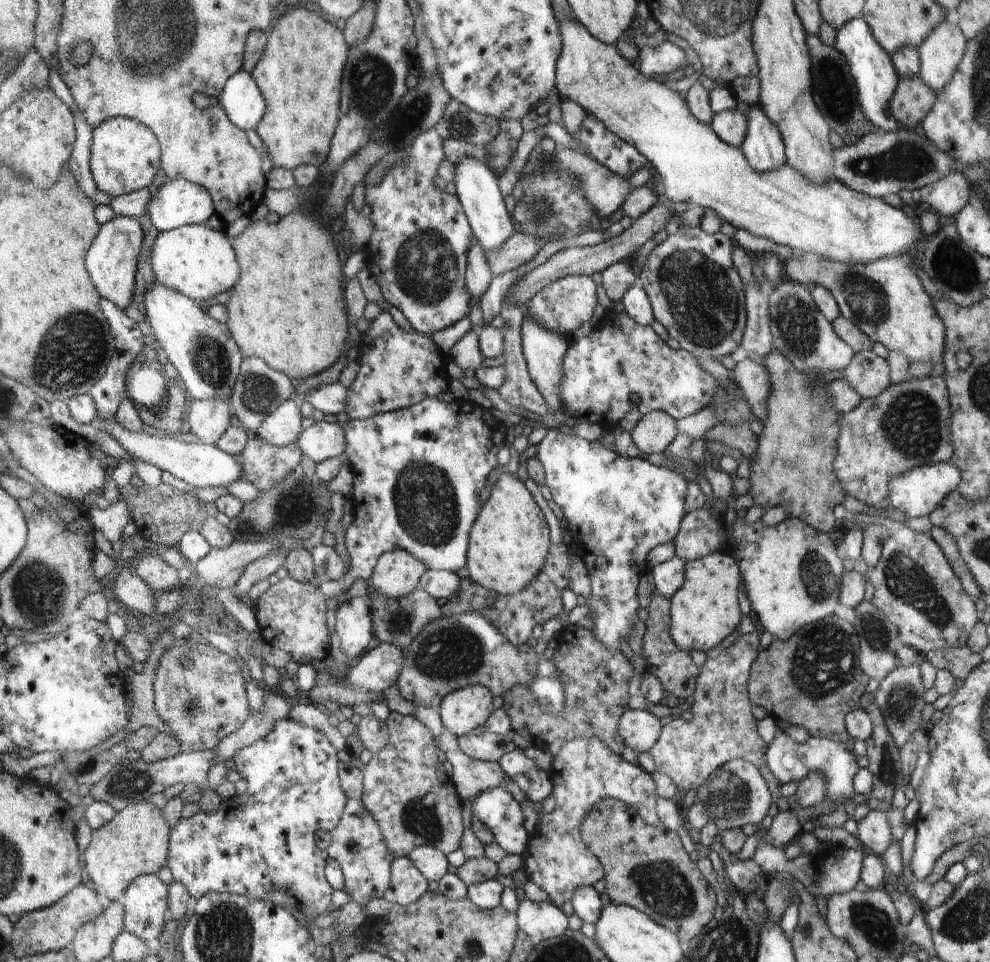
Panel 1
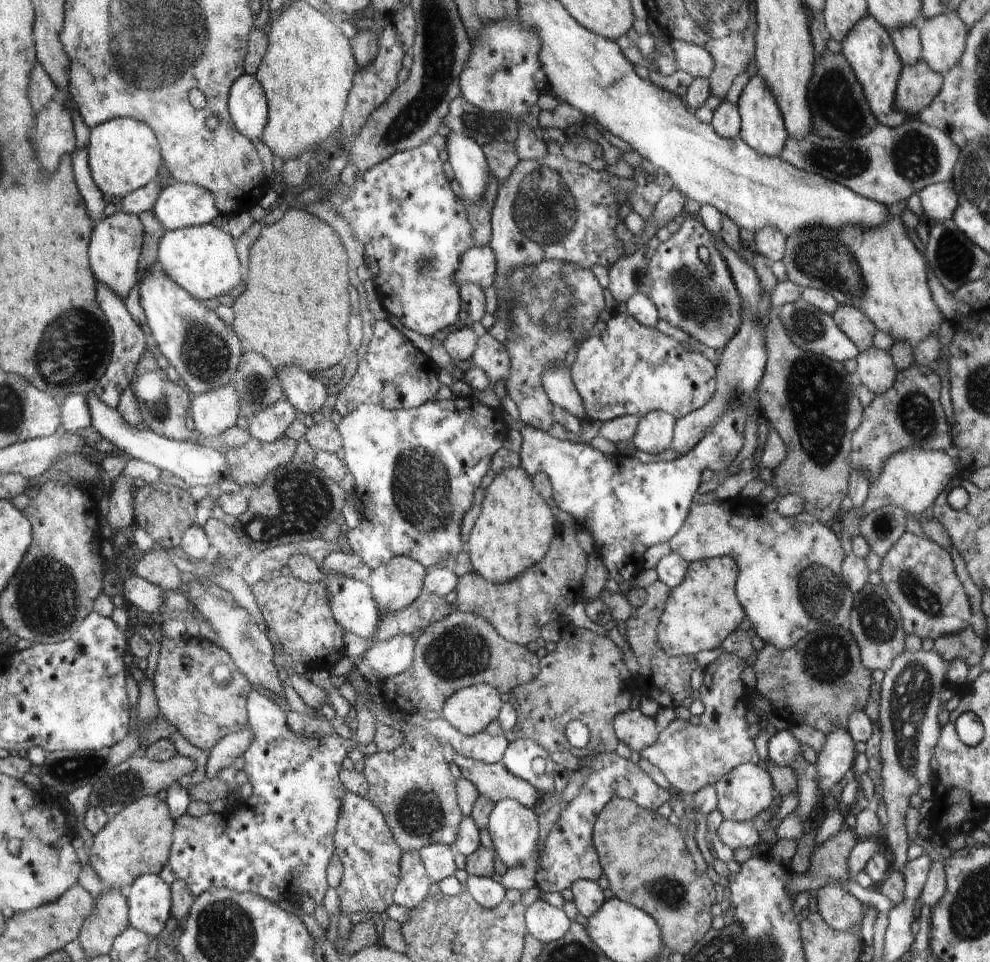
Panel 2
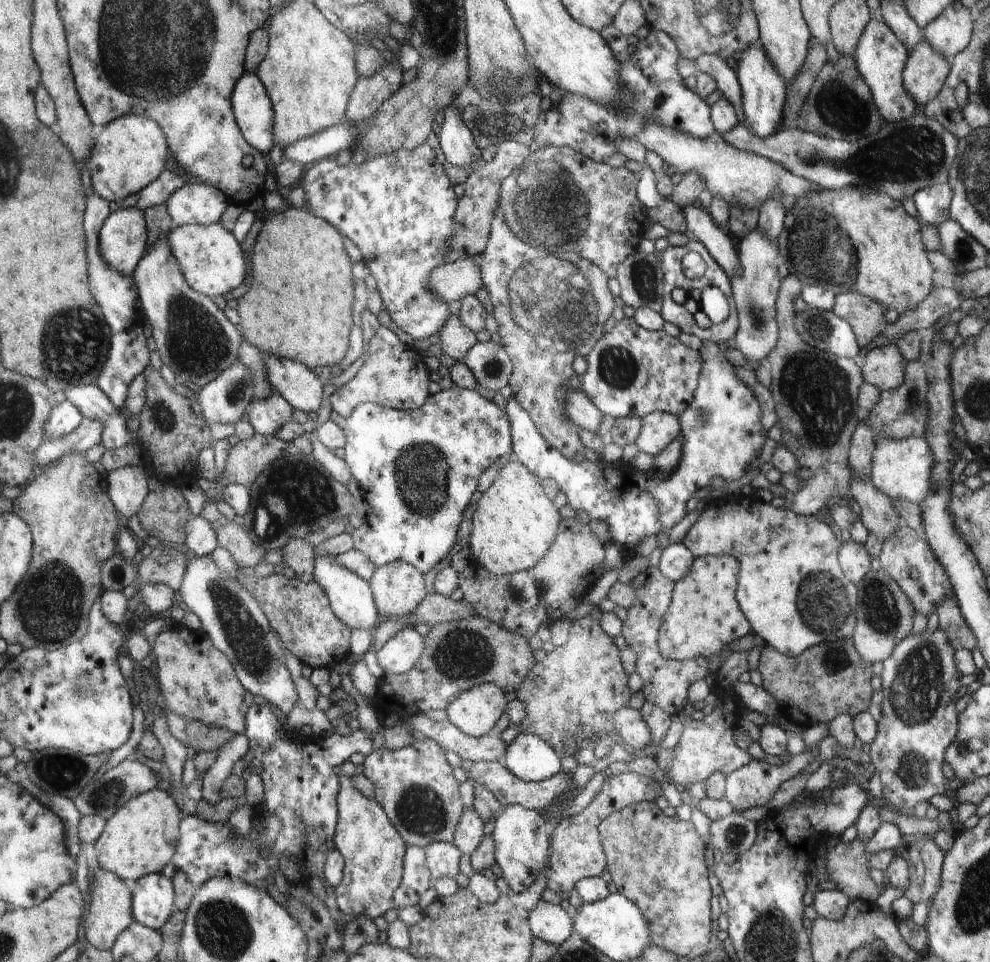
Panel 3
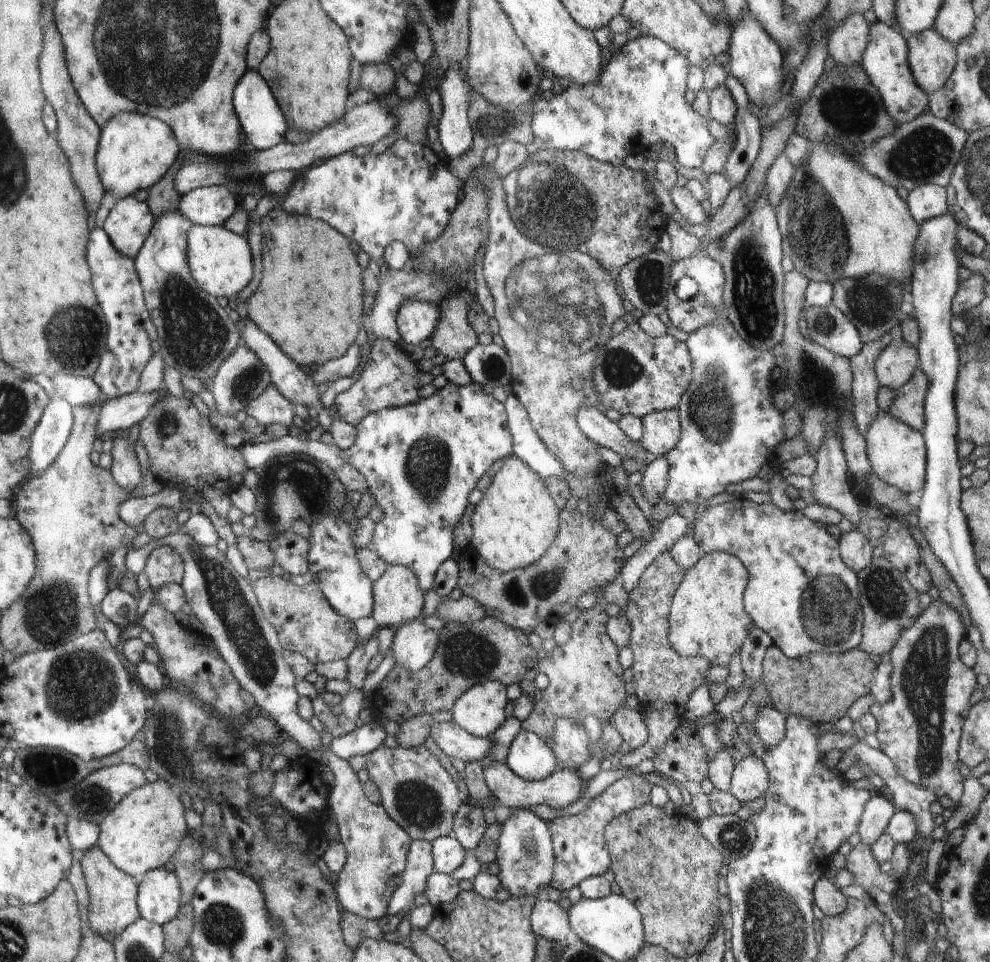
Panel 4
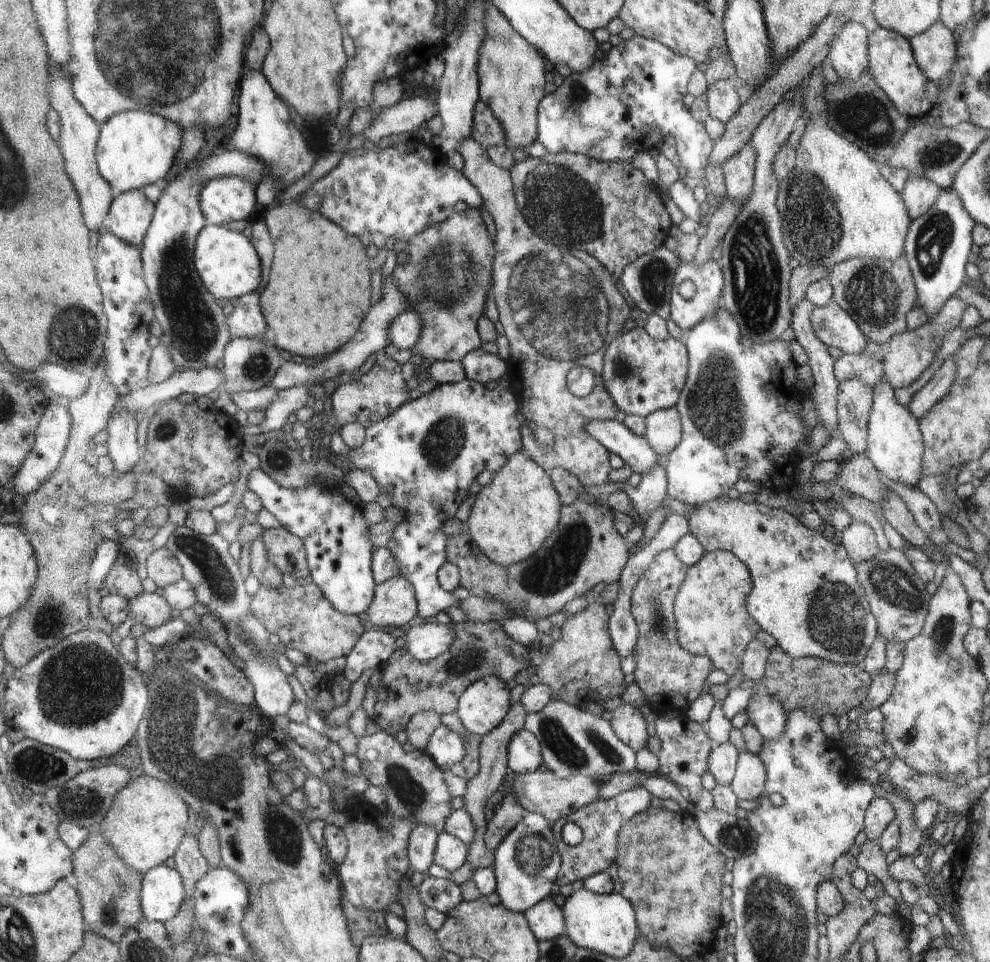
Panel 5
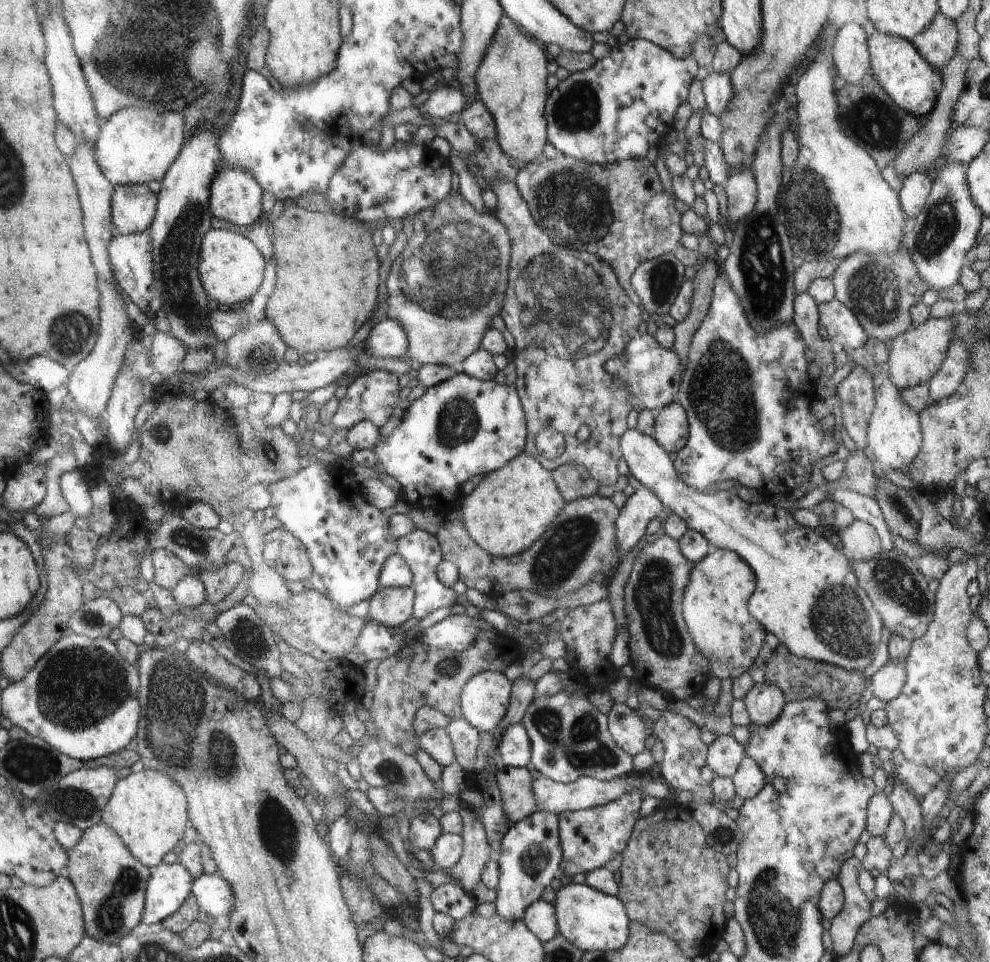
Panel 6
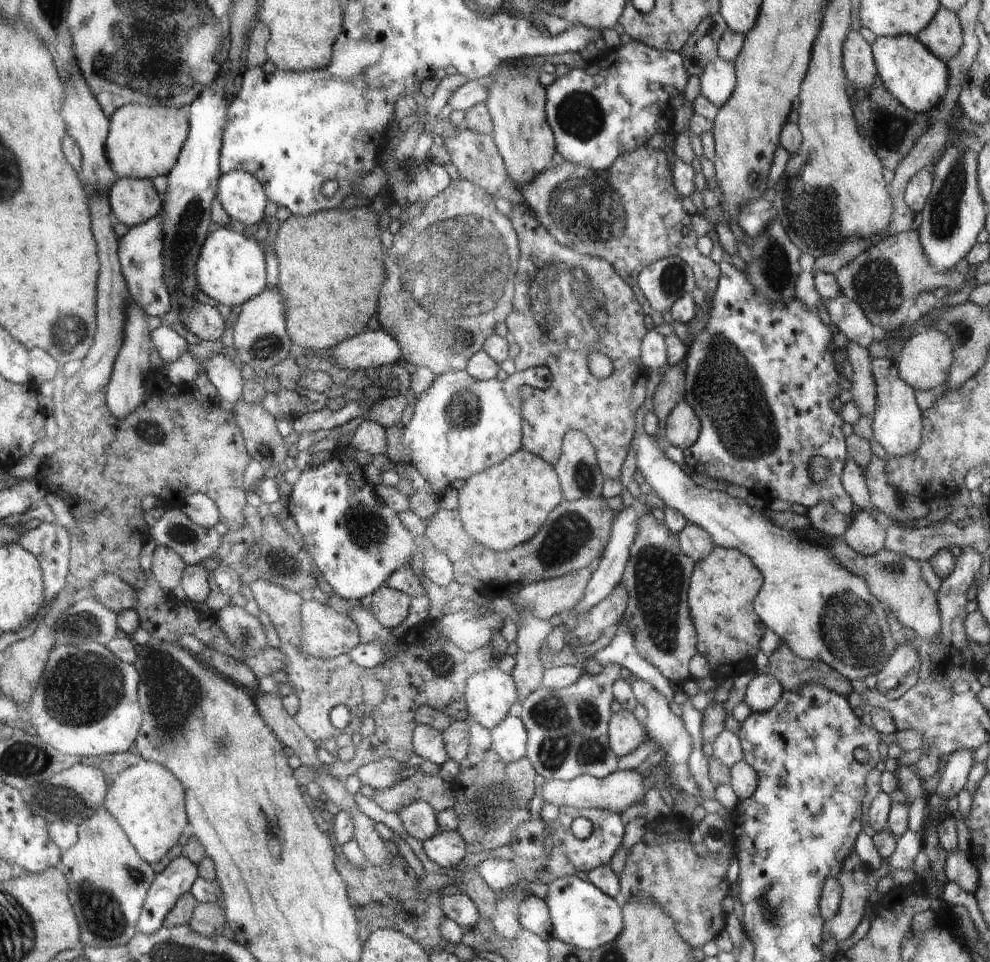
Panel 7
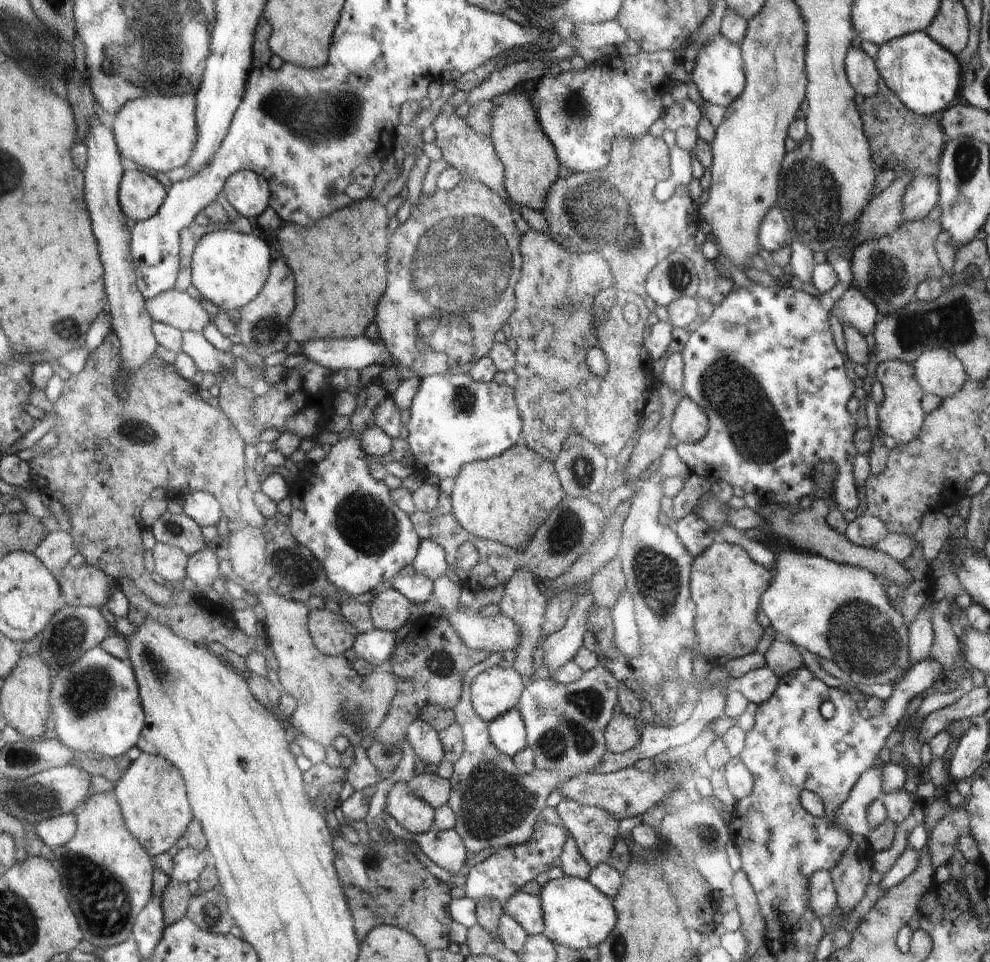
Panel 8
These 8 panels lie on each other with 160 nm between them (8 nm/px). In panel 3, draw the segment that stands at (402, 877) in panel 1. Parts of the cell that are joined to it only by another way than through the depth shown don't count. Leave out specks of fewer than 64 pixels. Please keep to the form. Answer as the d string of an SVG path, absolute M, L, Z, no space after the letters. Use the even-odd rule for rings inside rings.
M419 846L408 847L404 859L403 884L394 894L395 907L403 909L418 906L418 901L430 888L431 870L425 850Z

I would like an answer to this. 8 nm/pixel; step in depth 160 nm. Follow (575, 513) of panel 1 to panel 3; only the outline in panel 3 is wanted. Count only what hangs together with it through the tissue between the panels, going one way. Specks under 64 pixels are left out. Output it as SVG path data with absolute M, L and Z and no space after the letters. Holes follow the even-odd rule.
M705 340L698 351L703 357L702 376L690 406L678 416L682 423L682 458L672 475L662 476L662 473L652 471L643 473L622 462L611 464L584 459L581 463L573 463L543 439L531 416L511 397L507 400L505 412L511 418L513 458L540 480L554 478L576 512L586 511L592 519L605 520L611 540L622 545L625 562L632 559L638 555L637 544L645 536L656 536L666 528L670 530L682 520L686 500L700 486L706 486L714 476L724 478L726 483L742 478L746 466L758 458L766 442L760 422L762 412L752 388L738 378L735 366L722 355L730 347L733 347L731 343Z

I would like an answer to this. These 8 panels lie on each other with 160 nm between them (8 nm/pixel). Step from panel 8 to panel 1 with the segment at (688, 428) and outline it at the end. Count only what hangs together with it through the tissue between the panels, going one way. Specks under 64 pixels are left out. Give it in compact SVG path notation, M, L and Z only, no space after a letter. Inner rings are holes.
M652 411L642 416L631 430L631 436L642 456L665 452L676 438L676 419L667 412Z

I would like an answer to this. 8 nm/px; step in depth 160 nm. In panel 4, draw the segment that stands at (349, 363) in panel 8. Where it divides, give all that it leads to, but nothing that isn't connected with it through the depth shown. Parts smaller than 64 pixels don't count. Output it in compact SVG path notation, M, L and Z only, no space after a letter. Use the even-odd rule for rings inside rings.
M404 301L397 314L401 340L420 349L431 338L439 322L439 308L426 301Z

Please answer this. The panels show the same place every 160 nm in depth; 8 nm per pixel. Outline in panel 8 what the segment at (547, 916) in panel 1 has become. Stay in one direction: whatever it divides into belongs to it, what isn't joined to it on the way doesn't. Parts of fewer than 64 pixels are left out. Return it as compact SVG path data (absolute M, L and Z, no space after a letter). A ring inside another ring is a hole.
M518 891L503 906L504 913L519 921L528 935L542 935L546 930L543 921L543 905L536 895Z

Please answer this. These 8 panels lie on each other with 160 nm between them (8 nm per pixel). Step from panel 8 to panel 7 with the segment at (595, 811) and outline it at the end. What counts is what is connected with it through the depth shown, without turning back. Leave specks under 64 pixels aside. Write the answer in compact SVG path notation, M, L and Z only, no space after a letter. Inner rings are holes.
M560 807L560 814L557 816L557 820L562 827L559 843L565 855L570 859L570 862L574 864L576 870L591 871L593 868L596 868L596 866L603 867L604 865L608 865L608 862L610 862L612 856L614 856L614 852L616 852L616 850L620 848L620 844L622 844L624 824L622 824L618 813L613 813L612 811L604 809ZM578 816L584 816L584 818L588 818L592 823L593 833L591 833L588 838L578 839L570 832L572 820Z

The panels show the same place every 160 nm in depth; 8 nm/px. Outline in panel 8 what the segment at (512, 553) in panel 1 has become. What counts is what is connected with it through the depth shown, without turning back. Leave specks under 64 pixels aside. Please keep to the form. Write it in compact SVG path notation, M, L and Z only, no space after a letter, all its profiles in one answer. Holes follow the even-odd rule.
M520 444L491 459L464 463L451 493L451 512L460 526L483 539L524 548L538 527L563 502L564 491L554 463Z

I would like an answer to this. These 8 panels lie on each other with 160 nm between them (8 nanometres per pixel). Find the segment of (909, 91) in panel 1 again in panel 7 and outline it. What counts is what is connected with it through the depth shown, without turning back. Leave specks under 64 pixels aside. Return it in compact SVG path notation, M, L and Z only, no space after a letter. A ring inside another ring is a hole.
M941 6L932 17L930 24L921 30L916 37L930 52L940 57L944 62L948 62L960 50L962 34L963 30L957 13Z

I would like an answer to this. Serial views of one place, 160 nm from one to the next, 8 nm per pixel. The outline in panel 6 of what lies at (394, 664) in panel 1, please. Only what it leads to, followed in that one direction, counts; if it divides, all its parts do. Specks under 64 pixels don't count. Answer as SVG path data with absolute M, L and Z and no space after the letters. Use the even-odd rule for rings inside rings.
M449 615L426 628L420 640L433 649L464 652L479 640L480 630L468 615Z

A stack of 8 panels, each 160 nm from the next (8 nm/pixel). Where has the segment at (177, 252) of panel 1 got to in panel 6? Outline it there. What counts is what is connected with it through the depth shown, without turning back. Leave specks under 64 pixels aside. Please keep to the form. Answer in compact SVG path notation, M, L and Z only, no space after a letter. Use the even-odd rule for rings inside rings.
M210 227L204 236L199 258L199 275L207 296L228 306L250 300L262 284L262 272L264 258L249 238L244 238L244 235L236 234L232 230Z

